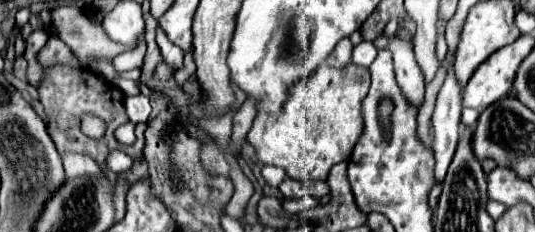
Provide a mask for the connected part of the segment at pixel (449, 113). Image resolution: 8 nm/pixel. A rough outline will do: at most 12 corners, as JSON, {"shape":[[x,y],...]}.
{"shape":[[453,62],[437,94],[433,128],[435,184],[459,140],[461,86]]}

